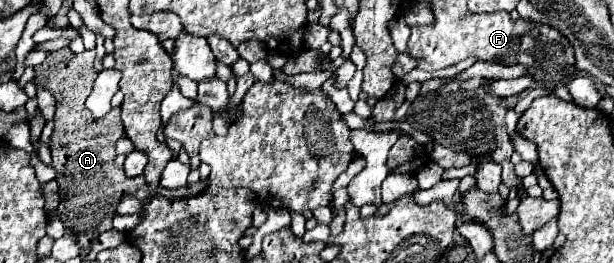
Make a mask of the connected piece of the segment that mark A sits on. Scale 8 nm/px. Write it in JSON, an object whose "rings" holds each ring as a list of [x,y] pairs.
{"rings":[[[59,50],[49,52],[45,58],[45,64],[35,66],[35,86],[47,88],[57,100],[57,112],[55,112],[55,126],[51,136],[51,158],[53,168],[57,172],[57,184],[59,184],[59,208],[57,216],[65,224],[67,230],[71,230],[81,242],[91,244],[99,238],[99,234],[111,230],[111,220],[115,216],[117,204],[127,196],[129,190],[133,190],[135,198],[139,194],[149,194],[149,186],[143,176],[127,178],[121,168],[115,168],[115,142],[125,134],[121,124],[121,108],[114,107],[101,118],[99,122],[91,116],[91,112],[85,108],[85,100],[89,96],[89,90],[93,88],[93,82],[97,78],[97,72],[93,68],[93,56],[75,56],[71,50]]]}

